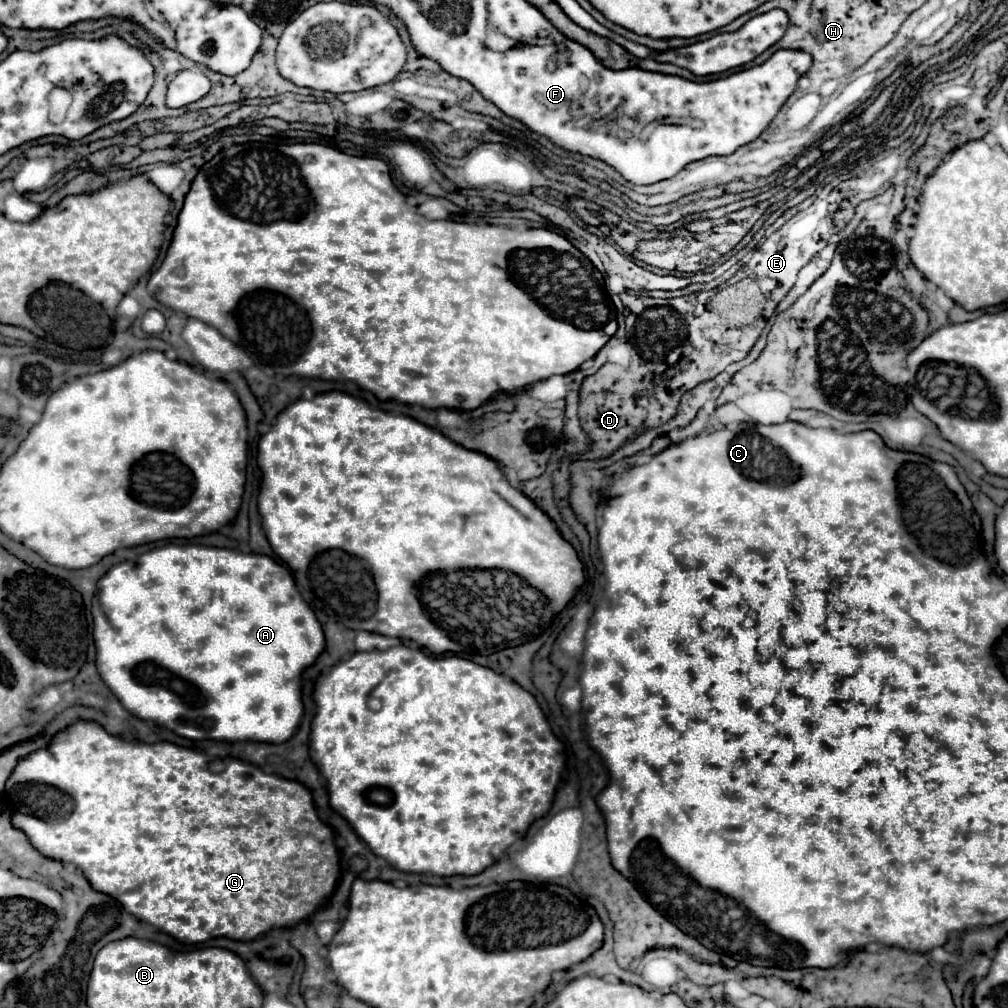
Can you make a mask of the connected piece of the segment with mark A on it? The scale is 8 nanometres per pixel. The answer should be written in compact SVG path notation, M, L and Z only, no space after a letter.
M167 544L155 548L137 558L137 562L121 562L113 566L105 578L97 582L97 592L92 600L93 638L97 646L97 672L103 682L107 676L109 690L119 698L119 702L137 718L153 720L161 726L167 726L175 734L189 740L223 740L223 742L287 742L299 728L303 718L303 700L301 700L301 674L305 668L313 666L325 650L325 634L317 622L313 610L305 604L295 588L295 580L287 566L275 562L263 554L243 554L229 548L211 548L199 544Z

